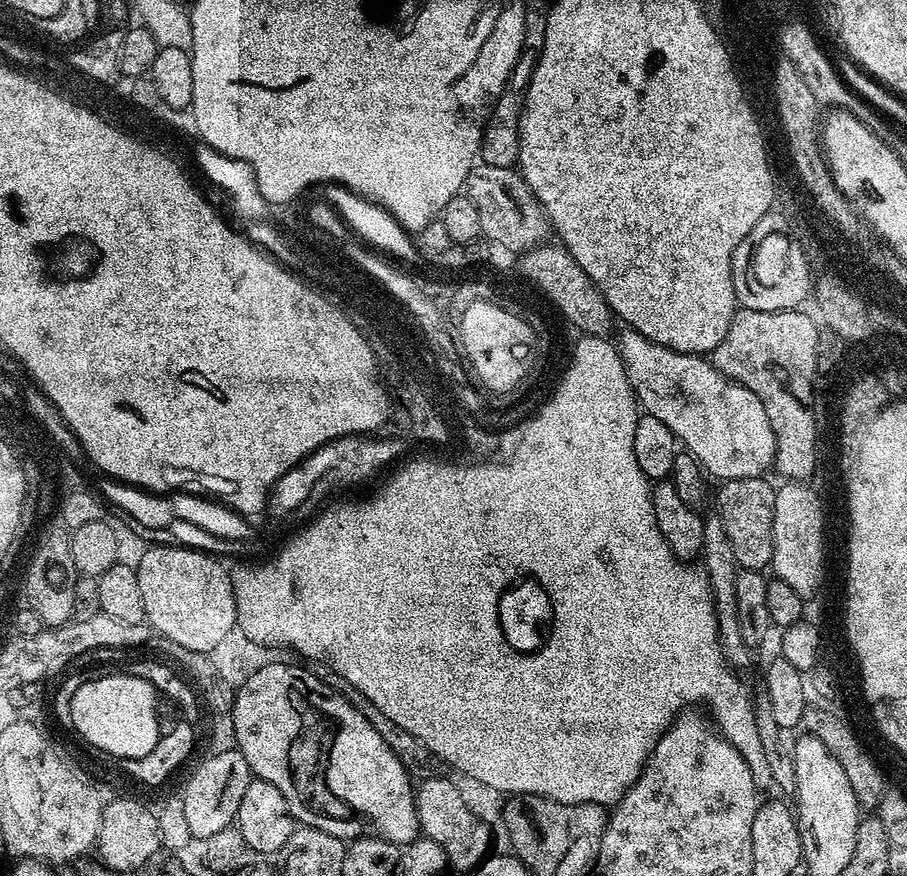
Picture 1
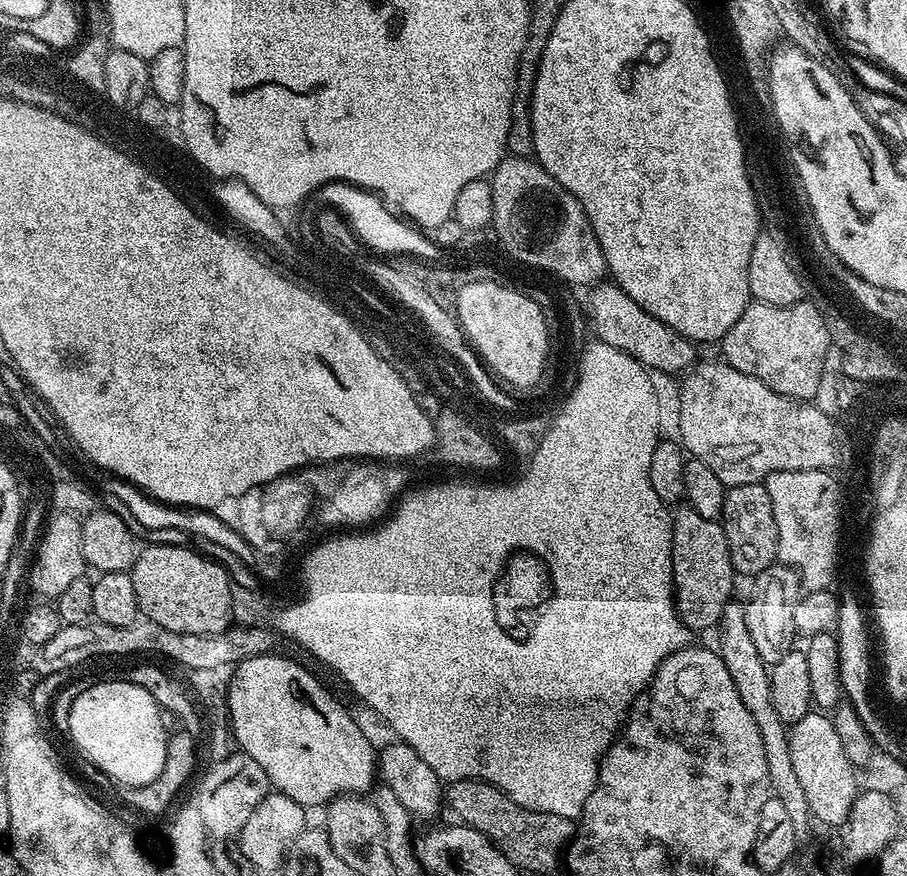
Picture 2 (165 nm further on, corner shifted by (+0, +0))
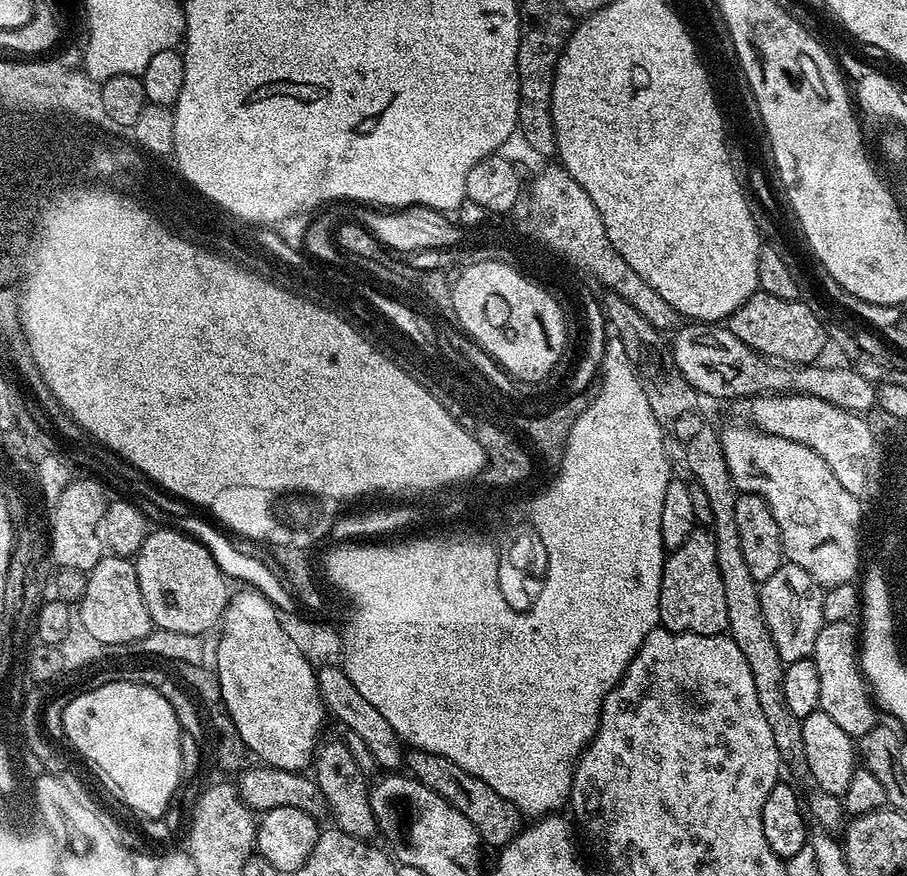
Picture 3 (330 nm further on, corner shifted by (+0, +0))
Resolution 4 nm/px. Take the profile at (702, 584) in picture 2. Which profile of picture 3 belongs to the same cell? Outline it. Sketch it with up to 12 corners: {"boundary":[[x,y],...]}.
{"boundary":[[711,531],[667,553],[660,624],[672,632],[729,631]]}

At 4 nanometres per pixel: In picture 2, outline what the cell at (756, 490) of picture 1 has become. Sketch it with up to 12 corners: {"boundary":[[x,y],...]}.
{"boundary":[[763,483],[729,487],[719,521],[733,573],[777,563],[774,502]]}

